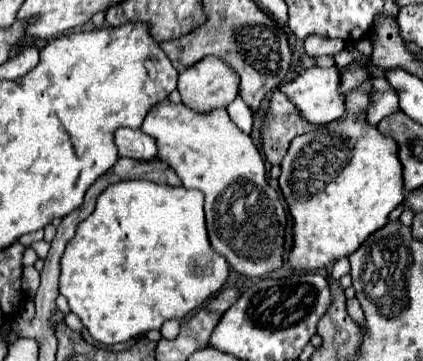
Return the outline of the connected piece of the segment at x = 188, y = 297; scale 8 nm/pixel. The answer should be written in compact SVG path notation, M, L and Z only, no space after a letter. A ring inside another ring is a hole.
M131 180L131 182L119 182L109 188L105 188L99 198L93 214L89 214L79 226L75 236L67 242L67 248L61 256L61 276L59 276L59 294L63 294L69 302L69 308L77 318L83 322L83 326L89 330L89 334L103 344L119 344L127 342L131 338L143 336L149 330L159 330L165 320L171 318L185 318L191 310L199 308L205 300L209 300L211 294L215 294L227 280L229 276L229 264L225 262L223 256L215 254L207 230L205 230L205 216L203 216L203 194L199 190L187 190L187 188L173 188L173 186L163 186L157 182L147 182L147 180Z

